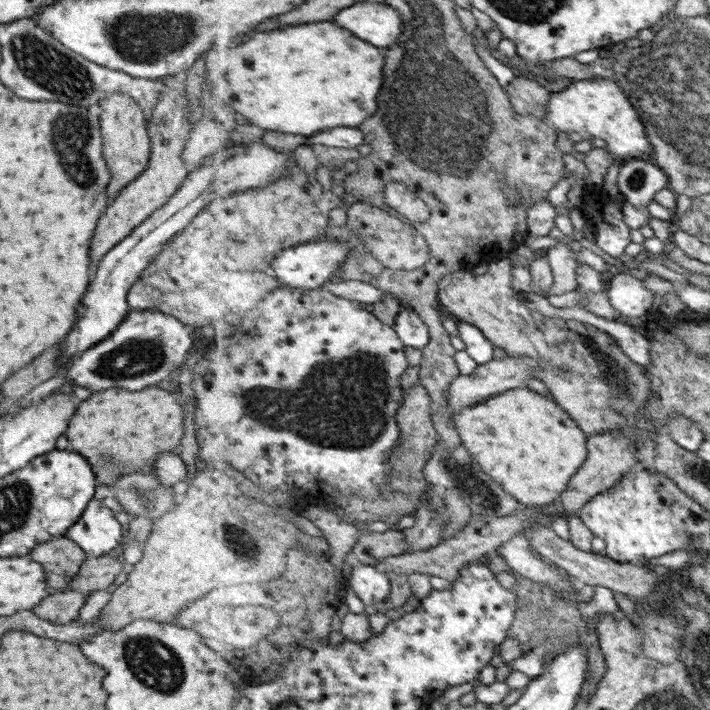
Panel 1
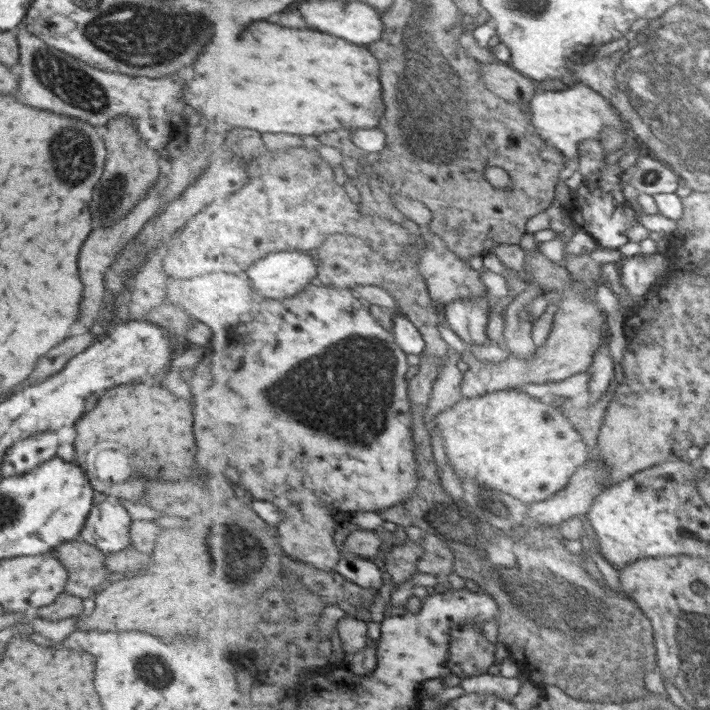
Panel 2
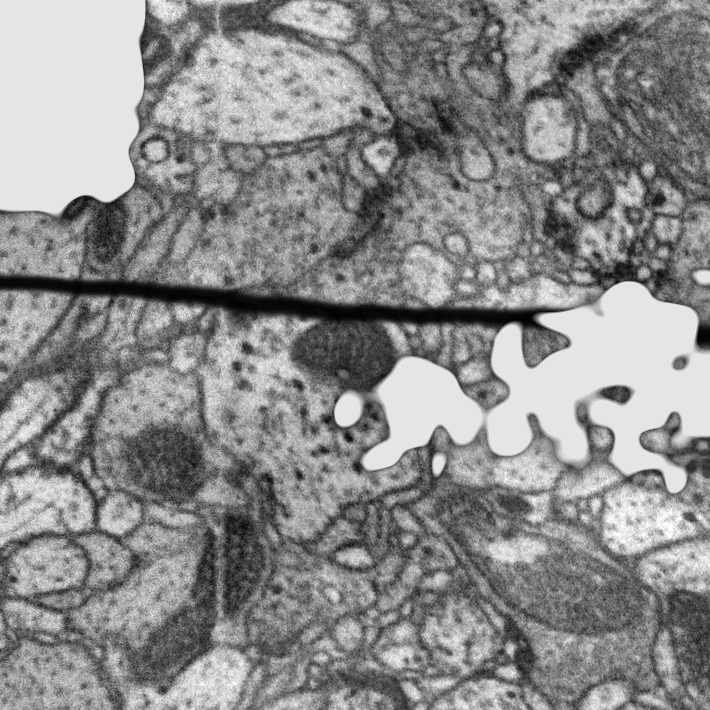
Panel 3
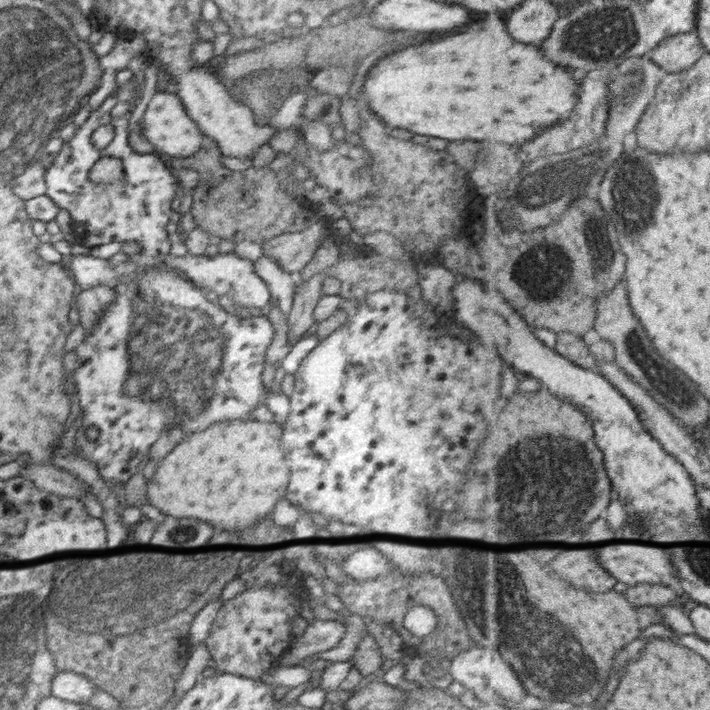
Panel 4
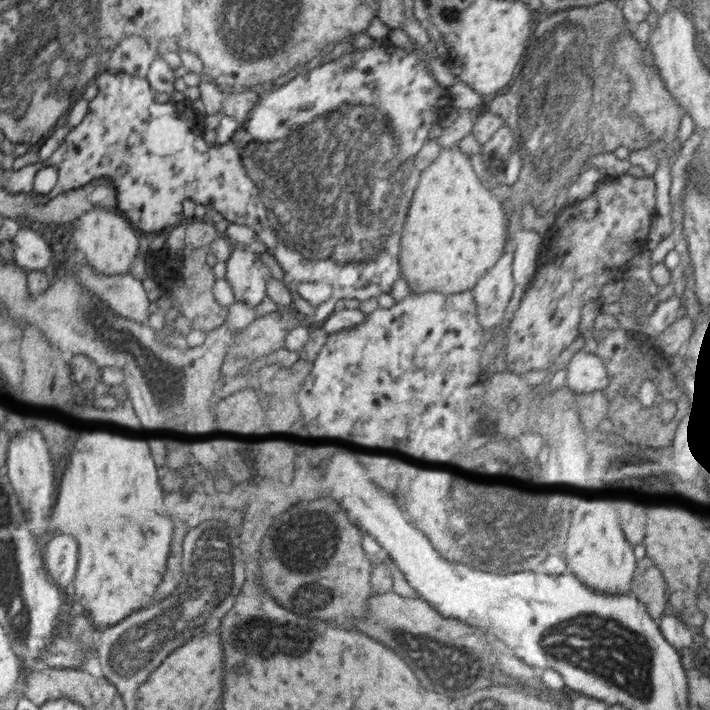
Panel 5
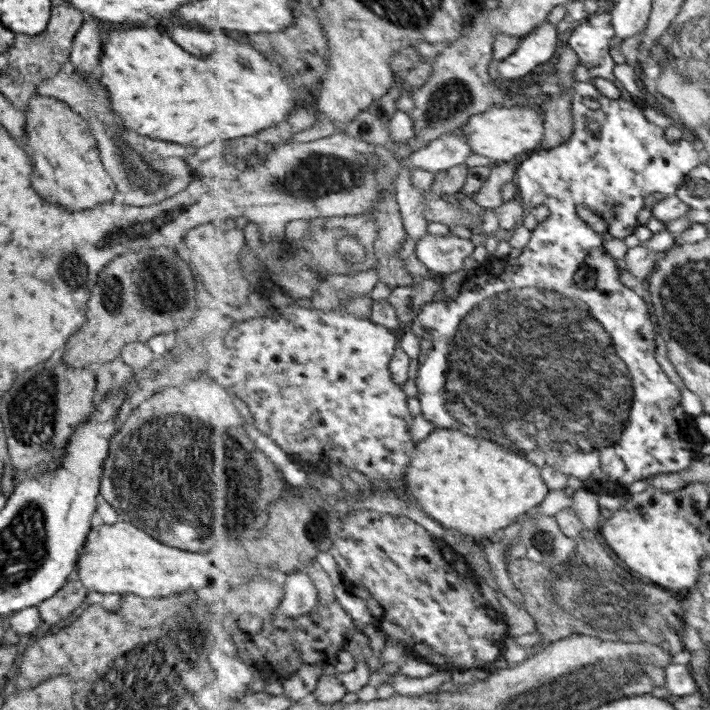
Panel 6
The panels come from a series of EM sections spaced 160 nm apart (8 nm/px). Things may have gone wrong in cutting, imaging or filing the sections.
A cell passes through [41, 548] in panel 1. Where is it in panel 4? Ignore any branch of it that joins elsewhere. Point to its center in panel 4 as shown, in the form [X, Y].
[577, 566]

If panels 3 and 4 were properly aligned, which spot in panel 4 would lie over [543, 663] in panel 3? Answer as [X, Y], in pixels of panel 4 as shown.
[167, 664]

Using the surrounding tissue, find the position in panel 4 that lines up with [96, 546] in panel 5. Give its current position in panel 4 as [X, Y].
[518, 69]

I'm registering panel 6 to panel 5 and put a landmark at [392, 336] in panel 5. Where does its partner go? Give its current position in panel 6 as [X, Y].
[386, 400]

